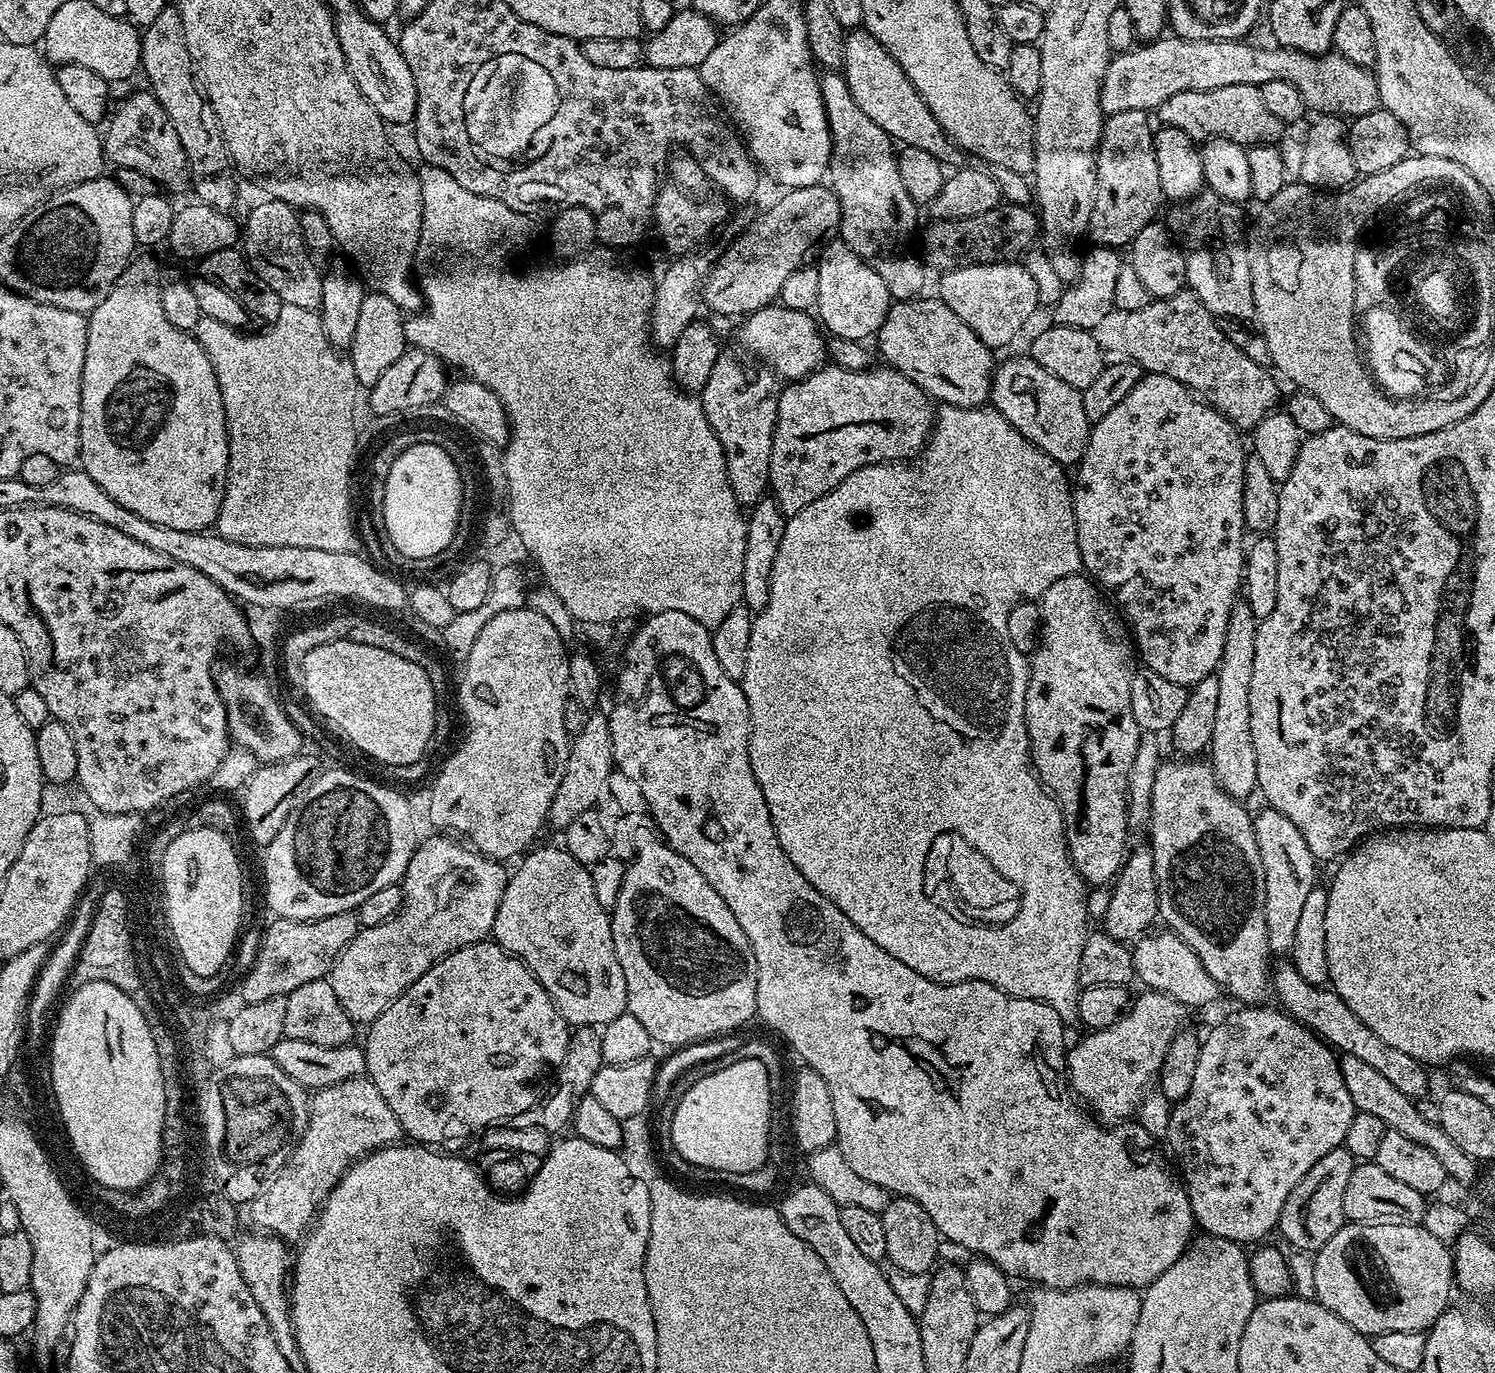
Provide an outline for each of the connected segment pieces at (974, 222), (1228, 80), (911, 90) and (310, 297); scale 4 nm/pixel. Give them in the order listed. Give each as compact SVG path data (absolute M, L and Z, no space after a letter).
M1007 202L1001 203L1000 207L994 210L986 210L986 214L974 214L974 218L966 218L965 220L932 220L929 225L929 228L924 232L924 252L922 251L922 260L929 269L937 268L937 273L940 274L949 272L955 268L965 268L968 264L1007 264L1009 262L1019 261L1021 259L1020 255L1022 255L1035 240L1037 243L1038 233L1040 232L1040 222L1037 213L1033 211L1031 207L1009 204Z
M1165 34L1158 40L1150 40L1133 46L1126 52L1113 55L1100 91L1100 105L1106 114L1122 110L1158 110L1166 98L1173 94L1182 94L1186 90L1218 90L1218 86L1250 86L1285 80L1290 82L1302 94L1305 105L1316 114L1335 114L1341 118L1355 118L1370 114L1380 107L1378 82L1369 69L1358 66L1342 58L1334 50L1323 54L1301 52L1298 48L1259 48L1244 40L1183 40L1171 34Z
M863 26L845 35L842 75L850 86L850 94L854 94L854 102L858 102L858 110L863 110L876 125L882 126L893 141L900 143L901 140L901 145L922 150L944 166L965 163L965 153L948 139L938 118L930 114L930 106L926 106L914 82L906 78L902 66L894 62L886 46L882 46L882 42L878 42L878 38L871 36Z
M271 198L261 199L261 204L252 208L248 221L242 224L242 251L248 261L248 265L255 270L258 278L278 294L281 304L290 306L302 306L313 310L319 309L322 302L322 272L317 261L306 250L300 233L300 217L297 209L291 208L286 202Z

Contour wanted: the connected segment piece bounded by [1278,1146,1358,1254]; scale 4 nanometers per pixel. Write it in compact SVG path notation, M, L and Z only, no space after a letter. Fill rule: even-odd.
M1343 1146L1330 1150L1330 1154L1318 1158L1318 1162L1306 1170L1306 1178L1290 1190L1290 1198L1286 1198L1286 1206L1282 1206L1278 1232L1292 1243L1293 1249L1315 1254L1344 1227L1346 1217L1342 1201L1346 1185L1350 1183L1350 1174L1354 1174L1357 1163L1356 1157L1351 1156Z

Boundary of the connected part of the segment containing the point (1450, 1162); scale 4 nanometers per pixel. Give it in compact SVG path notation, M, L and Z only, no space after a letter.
M1341 1055L1339 1062L1342 1082L1346 1082L1346 1090L1350 1090L1350 1098L1357 1112L1374 1114L1384 1123L1387 1131L1402 1134L1410 1138L1410 1142L1418 1142L1418 1146L1426 1146L1426 1150L1430 1150L1430 1154L1434 1154L1434 1158L1442 1162L1442 1170L1446 1170L1449 1181L1457 1180L1460 1184L1475 1182L1478 1162L1470 1158L1470 1154L1466 1154L1466 1150L1462 1150L1462 1146L1458 1146L1458 1142L1454 1142L1454 1138L1450 1138L1450 1134L1446 1134L1446 1130L1442 1130L1440 1124L1425 1119L1418 1110L1416 1101L1406 1098L1402 1090L1397 1090L1383 1074L1378 1074L1378 1070L1374 1070L1367 1062L1346 1055Z

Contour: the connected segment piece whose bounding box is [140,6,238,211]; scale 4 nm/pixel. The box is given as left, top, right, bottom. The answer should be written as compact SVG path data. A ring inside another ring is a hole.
M169 6L150 22L150 26L143 29L140 39L140 63L142 74L144 72L150 85L149 89L164 110L167 117L173 123L177 131L179 141L186 150L188 169L192 188L196 190L199 201L208 204L220 211L232 209L238 191L232 187L232 170L228 170L228 160L218 152L218 144L208 144L206 132L200 126L202 124L202 104L198 87L201 85L196 77L195 64L190 58L190 50L186 47L184 31L182 30L182 18L180 11L175 6ZM218 174L218 176L210 176Z

